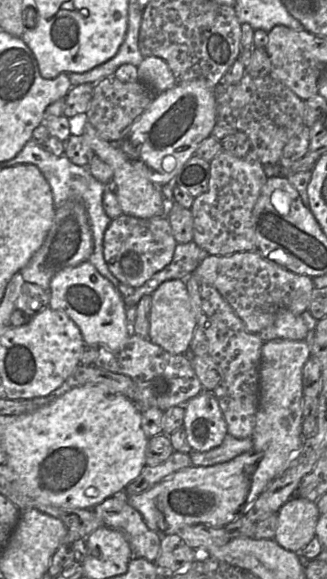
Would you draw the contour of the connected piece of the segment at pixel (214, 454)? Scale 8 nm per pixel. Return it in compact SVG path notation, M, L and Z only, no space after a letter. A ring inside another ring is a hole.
M227 434L220 446L206 452L189 452L192 465L212 466L228 462L236 456L248 452L253 447L252 437L237 439Z

